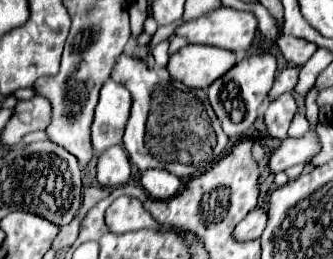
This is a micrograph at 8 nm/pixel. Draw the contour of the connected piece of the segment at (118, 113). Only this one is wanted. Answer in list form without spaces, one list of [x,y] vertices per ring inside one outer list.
[[[107,79],[101,87],[99,103],[95,107],[95,121],[91,127],[91,139],[97,153],[109,149],[111,145],[121,143],[125,123],[129,119],[131,109],[131,95],[129,91],[115,83],[113,79]]]

